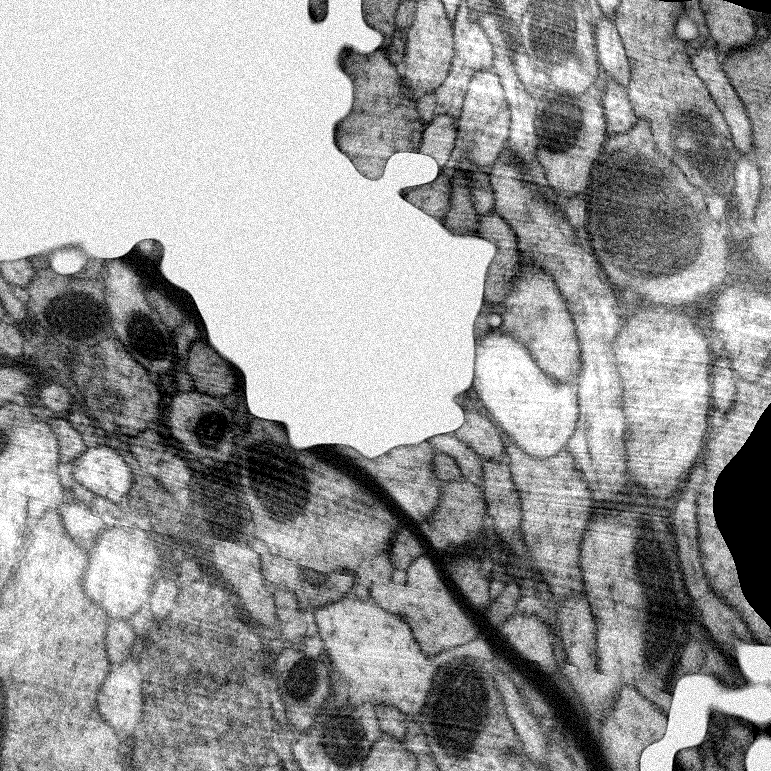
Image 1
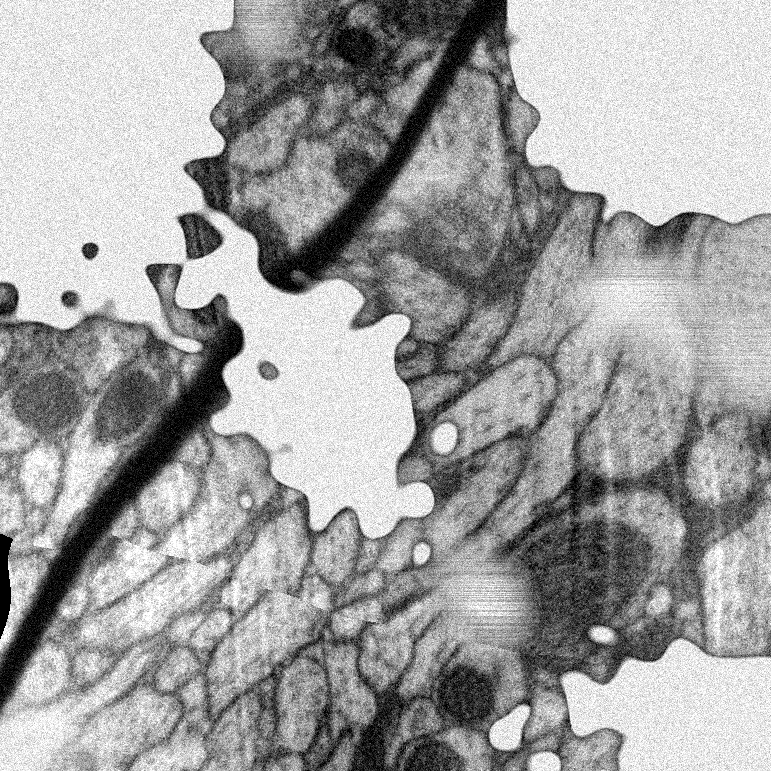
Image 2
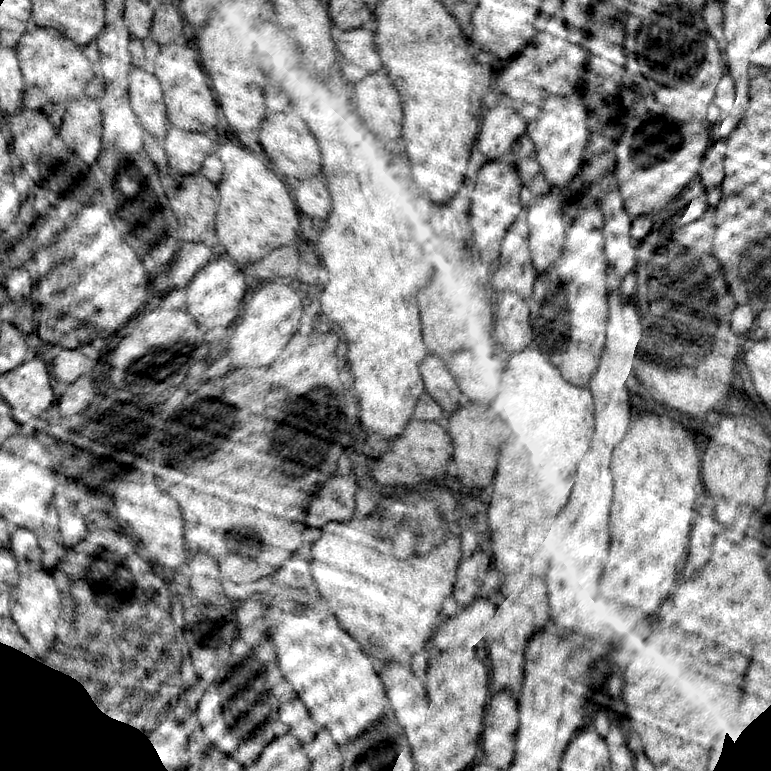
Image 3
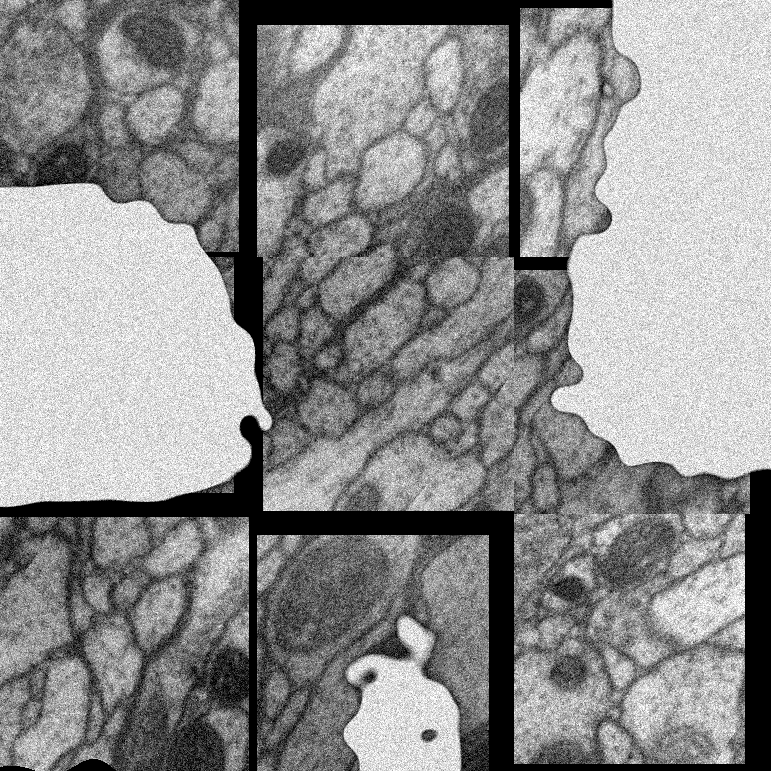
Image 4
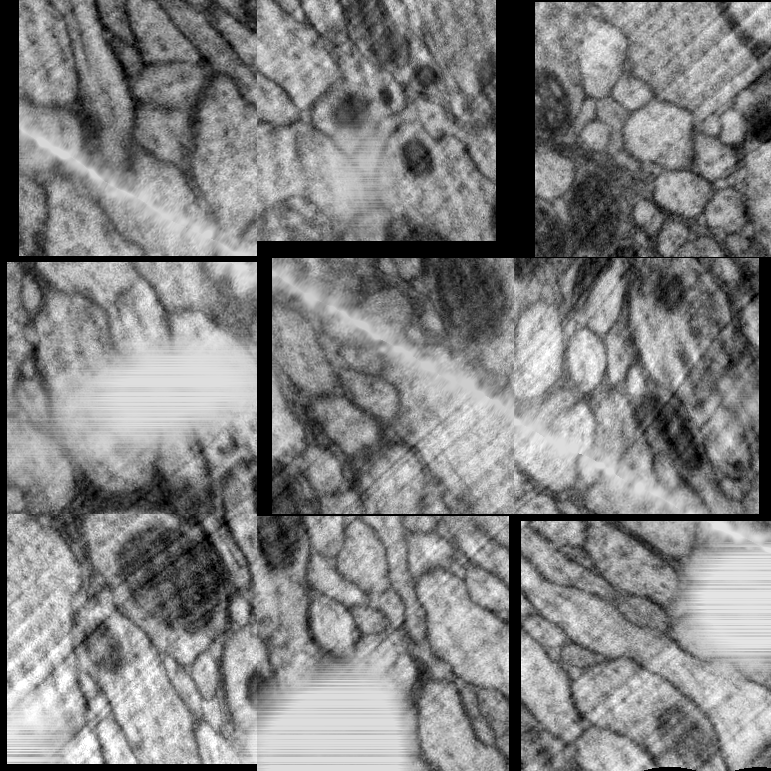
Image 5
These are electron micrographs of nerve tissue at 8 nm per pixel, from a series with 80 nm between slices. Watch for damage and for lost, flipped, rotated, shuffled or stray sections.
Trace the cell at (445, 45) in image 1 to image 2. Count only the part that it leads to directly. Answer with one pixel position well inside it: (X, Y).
(304, 691)

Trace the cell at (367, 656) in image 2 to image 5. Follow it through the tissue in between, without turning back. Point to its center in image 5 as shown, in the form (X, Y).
(331, 627)

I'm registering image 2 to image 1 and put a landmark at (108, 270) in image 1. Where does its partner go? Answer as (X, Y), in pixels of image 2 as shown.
(73, 465)

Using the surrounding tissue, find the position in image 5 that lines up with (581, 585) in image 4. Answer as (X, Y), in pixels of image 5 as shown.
(410, 66)

